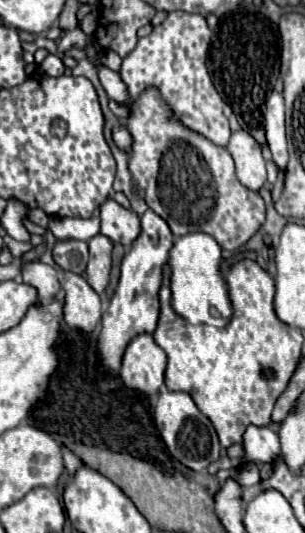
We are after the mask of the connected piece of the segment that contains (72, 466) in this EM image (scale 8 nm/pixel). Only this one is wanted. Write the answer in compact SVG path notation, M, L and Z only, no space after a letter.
M61 447L61 451L63 451L63 461L65 461L65 467L67 467L67 471L73 475L75 471L77 471L77 467L79 467L79 457L69 449L69 447Z

